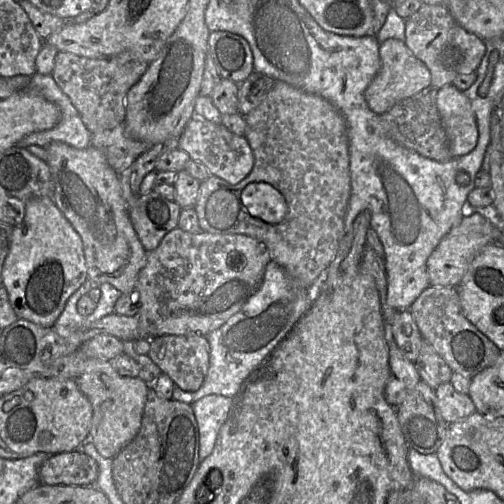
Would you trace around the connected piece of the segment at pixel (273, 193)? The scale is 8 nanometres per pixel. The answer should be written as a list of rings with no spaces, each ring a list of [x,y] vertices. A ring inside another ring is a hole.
[[[266,182],[248,184],[241,193],[241,200],[249,213],[269,224],[281,223],[287,214],[283,194]]]

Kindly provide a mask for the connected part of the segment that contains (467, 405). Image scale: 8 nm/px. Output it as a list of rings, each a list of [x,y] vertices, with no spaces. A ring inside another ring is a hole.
[[[451,382],[439,385],[435,395],[440,414],[448,425],[467,418],[476,411],[471,397],[456,391]]]

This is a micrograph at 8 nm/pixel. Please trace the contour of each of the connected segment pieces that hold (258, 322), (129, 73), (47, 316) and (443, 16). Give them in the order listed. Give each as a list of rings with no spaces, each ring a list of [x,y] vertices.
[[[270,261],[259,290],[245,302],[238,313],[205,336],[210,347],[210,363],[202,386],[196,391],[184,391],[175,386],[172,399],[197,401],[210,394],[234,398],[249,374],[269,357],[310,308],[320,292],[320,281],[321,278],[310,288],[299,287],[282,267]]]
[[[58,51],[51,75],[69,97],[87,129],[94,133],[124,124],[126,95],[145,73],[148,65],[139,54],[130,51],[107,58],[88,58]]]
[[[32,197],[26,203],[23,222],[13,227],[10,251],[2,269],[2,285],[18,319],[52,327],[69,297],[88,279],[83,242],[78,232],[56,206],[52,197]]]
[[[423,4],[418,11],[404,20],[404,43],[409,51],[428,68],[431,75],[430,86],[439,89],[452,85],[458,75],[477,70],[486,53],[485,42],[460,27],[446,5]]]

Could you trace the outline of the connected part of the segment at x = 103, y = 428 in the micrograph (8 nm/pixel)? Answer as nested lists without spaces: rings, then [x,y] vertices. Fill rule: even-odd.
[[[90,359],[76,382],[93,408],[90,430],[93,442],[102,456],[113,459],[139,432],[151,385],[140,377],[122,376],[111,361],[101,359]]]

